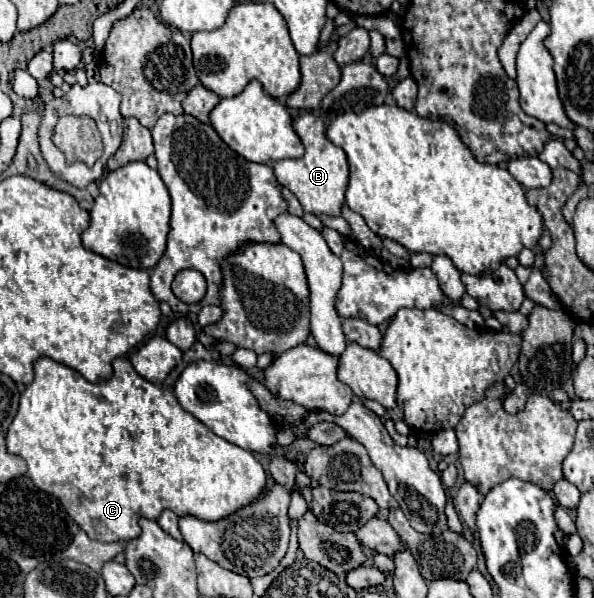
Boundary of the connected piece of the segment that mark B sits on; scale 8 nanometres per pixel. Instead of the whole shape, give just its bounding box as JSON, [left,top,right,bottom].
[274,114,348,216]

